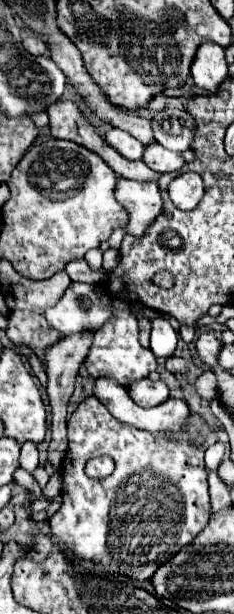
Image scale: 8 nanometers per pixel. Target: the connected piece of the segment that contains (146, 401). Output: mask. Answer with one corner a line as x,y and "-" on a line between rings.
143,378
139,382
133,382
129,388
129,396
143,408
151,408
151,406
159,406
161,402
165,402
169,398
169,388
163,380
149,380

